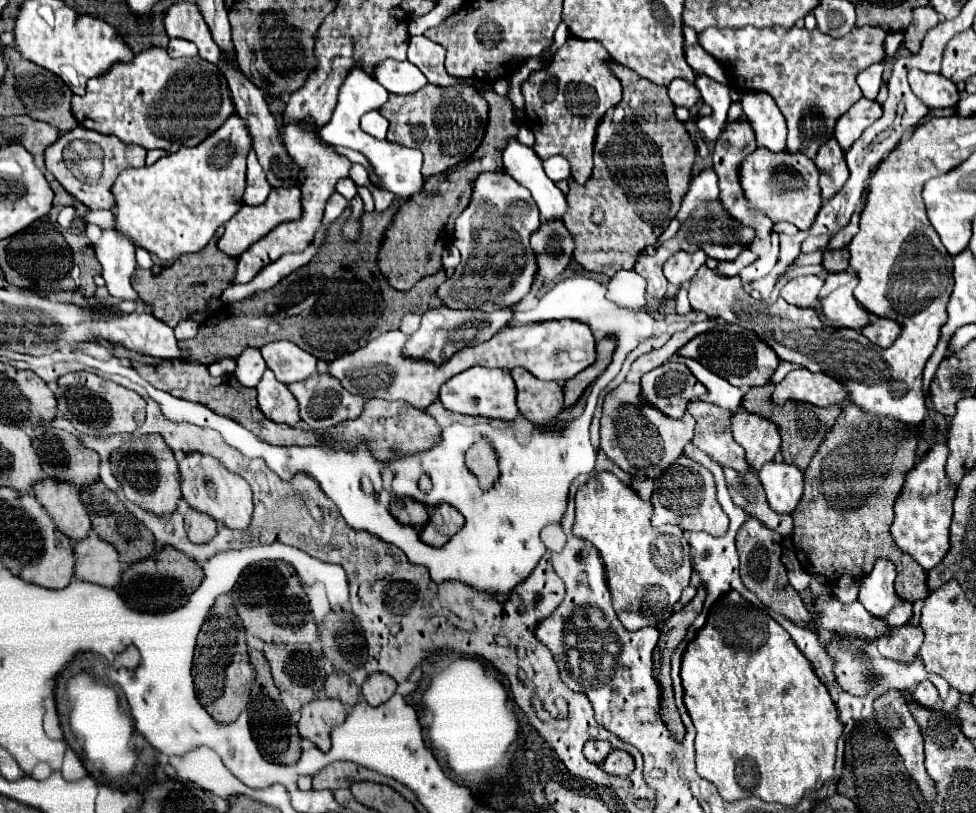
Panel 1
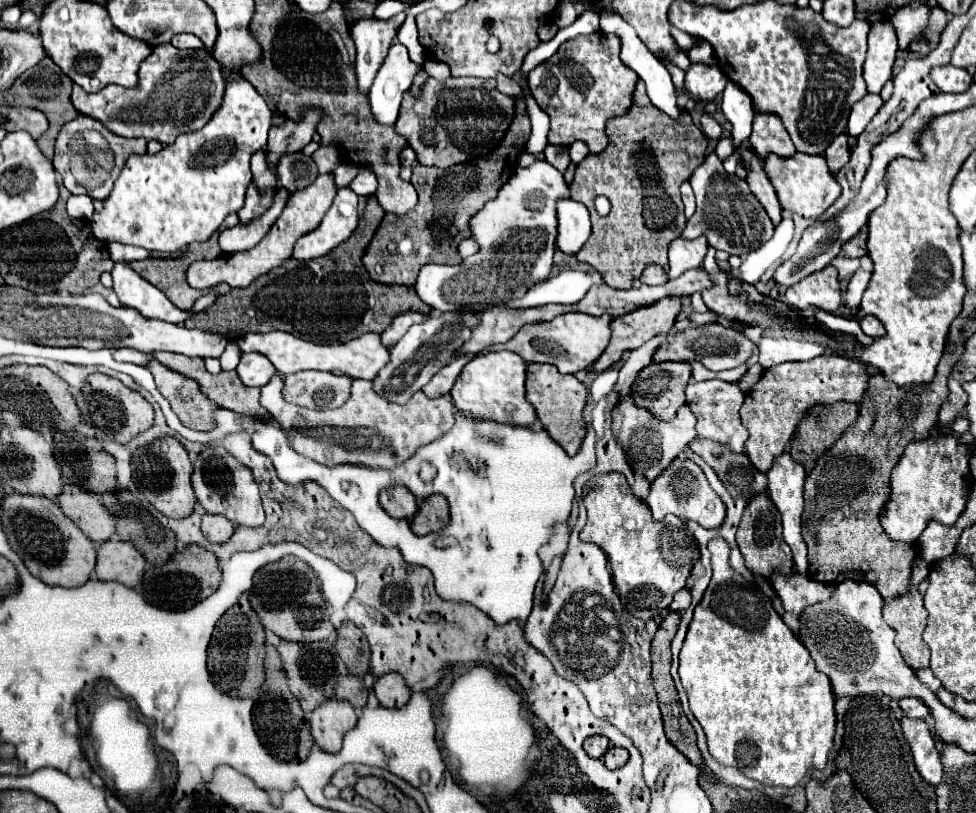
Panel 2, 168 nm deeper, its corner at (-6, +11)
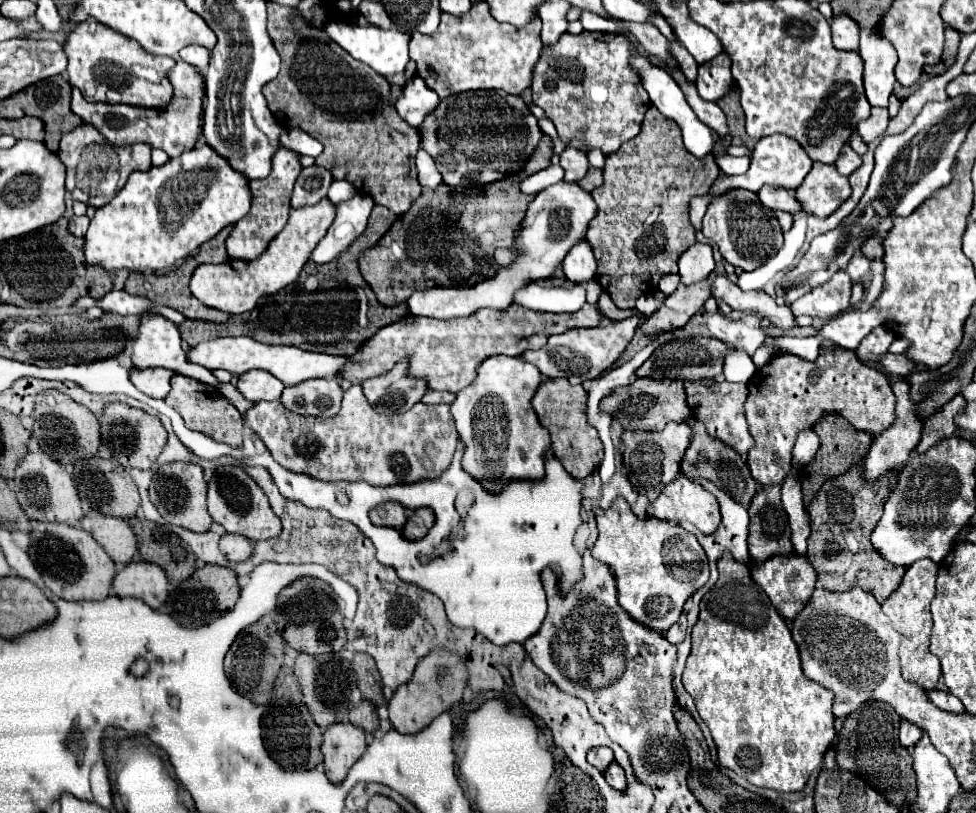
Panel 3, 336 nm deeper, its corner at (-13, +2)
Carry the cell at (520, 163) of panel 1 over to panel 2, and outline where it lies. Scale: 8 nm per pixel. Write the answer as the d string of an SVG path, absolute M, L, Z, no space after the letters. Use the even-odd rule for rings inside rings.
M561 199L557 203L557 217L559 217L557 247L565 255L577 255L591 235L589 211L573 199Z

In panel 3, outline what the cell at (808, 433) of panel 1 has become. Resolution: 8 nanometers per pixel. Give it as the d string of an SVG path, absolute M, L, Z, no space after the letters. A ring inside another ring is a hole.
M828 414L822 420L818 420L812 428L818 436L820 436L820 448L814 456L814 460L810 464L806 464L806 468L800 470L800 482L802 482L802 492L804 492L804 502L808 504L812 500L812 496L820 490L820 486L838 476L844 474L848 468L852 468L858 460L860 460L860 446L862 446L862 456L866 456L870 444L872 444L872 436L868 432L856 430L846 418L838 416L838 414Z

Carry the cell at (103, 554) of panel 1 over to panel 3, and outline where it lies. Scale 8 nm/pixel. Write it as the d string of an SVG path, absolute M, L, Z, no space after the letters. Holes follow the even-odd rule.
M130 562L116 572L112 592L120 598L132 596L150 608L160 608L170 592L170 582L158 564Z

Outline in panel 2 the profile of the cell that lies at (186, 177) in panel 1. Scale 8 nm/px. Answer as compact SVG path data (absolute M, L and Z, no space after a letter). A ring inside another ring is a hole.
M241 75L229 81L221 109L203 129L177 137L173 145L165 145L155 155L131 155L127 159L121 175L115 181L113 191L103 201L103 209L95 211L91 217L93 237L103 243L117 241L165 253L183 251L193 241L207 241L229 213L237 213L243 207L245 191L251 181L249 159L255 151L265 149L271 117L271 109L267 107L265 99L255 91L255 87L251 87L251 83L247 83Z

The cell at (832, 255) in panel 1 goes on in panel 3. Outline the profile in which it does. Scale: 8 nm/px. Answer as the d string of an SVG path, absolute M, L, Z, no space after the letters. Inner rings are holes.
M870 236L870 240L866 240L866 244L862 244L860 248L862 256L874 260L874 258L882 258L884 256L884 248L882 248L882 238L880 236Z

